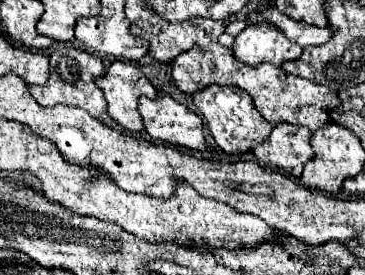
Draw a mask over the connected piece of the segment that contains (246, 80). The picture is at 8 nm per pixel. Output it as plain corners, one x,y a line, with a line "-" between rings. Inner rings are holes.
213,43
207,47
195,45
193,49
181,53
171,63
171,67
173,67
173,73
171,73
173,83
183,93
189,93
189,95
201,91
203,87
207,87
211,83
245,89
253,97
253,101
257,103
257,111
271,125
291,123
291,125
303,125
303,127
309,127
311,131
315,131
321,125
329,123
329,109
335,109
339,105
339,99
333,91
329,91
309,79
289,75
281,67
275,67
269,63
257,65
257,69
241,65
241,61
237,61
233,57
233,51
229,47
223,47
219,43

